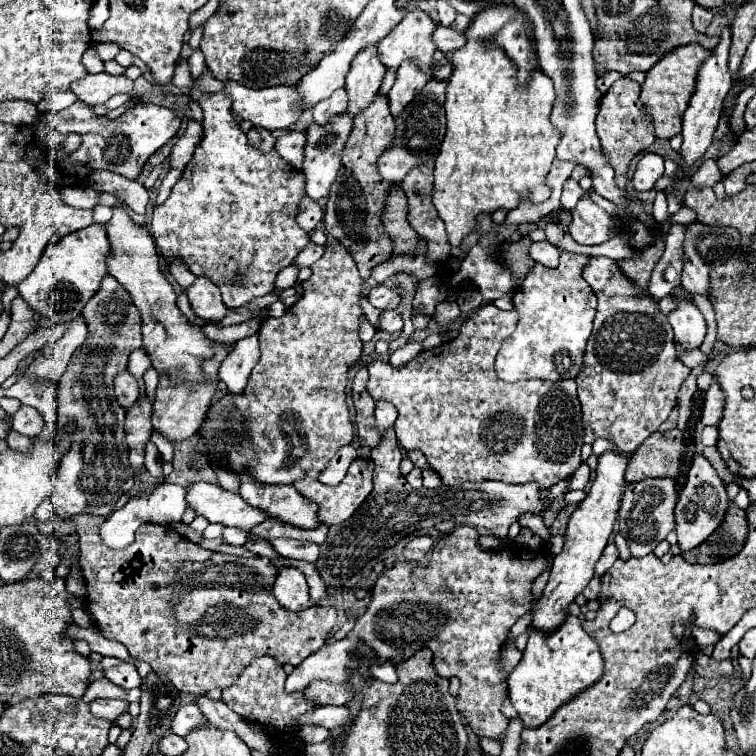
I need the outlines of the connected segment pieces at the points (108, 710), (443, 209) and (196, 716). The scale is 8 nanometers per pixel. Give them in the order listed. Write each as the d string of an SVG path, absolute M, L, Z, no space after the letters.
M96 699L96 703L90 703L92 715L100 715L102 719L118 719L118 715L126 713L130 707L128 701L110 701L110 699Z
M514 5L490 7L480 11L480 15L474 17L472 25L466 31L468 43L452 53L454 71L448 79L444 103L448 125L444 143L440 145L440 153L436 157L432 201L446 225L448 243L454 247L460 247L462 239L476 229L478 215L492 215L498 209L512 211L520 205L522 199L528 199L530 203L542 203L550 197L552 191L546 185L546 175L556 157L556 147L560 141L560 131L548 119L554 105L552 81L542 71L534 71L526 87L516 87L516 67L512 65L512 61L506 59L500 49L486 49L486 41L512 17L526 19L526 15Z
M188 703L188 705L182 705L178 709L178 713L174 715L172 719L172 733L184 737L188 731L192 731L192 727L200 727L200 723L204 723L206 717L202 715L202 711L198 709L196 703Z

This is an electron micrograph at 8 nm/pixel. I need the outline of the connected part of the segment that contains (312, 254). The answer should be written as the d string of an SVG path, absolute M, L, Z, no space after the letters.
M308 243L302 251L300 251L300 255L296 255L296 259L292 261L292 265L296 265L298 269L302 269L302 267L310 267L312 263L316 263L320 257L322 257L322 251L324 247L322 245L316 245L316 243Z

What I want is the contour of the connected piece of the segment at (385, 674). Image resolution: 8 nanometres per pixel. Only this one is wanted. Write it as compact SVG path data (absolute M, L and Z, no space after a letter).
M384 663L384 665L370 665L370 671L372 671L372 675L376 679L380 679L384 683L396 683L398 681L396 669L392 665L388 665L388 663Z

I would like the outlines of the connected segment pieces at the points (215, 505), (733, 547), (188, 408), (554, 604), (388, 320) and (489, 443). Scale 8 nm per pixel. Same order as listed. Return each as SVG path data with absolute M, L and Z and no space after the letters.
M194 483L186 493L188 505L204 515L210 523L222 523L226 527L238 527L244 531L260 525L268 515L262 509L248 507L248 503L234 491L224 491L212 483Z
M734 503L728 507L728 515L724 517L724 523L718 527L718 531L704 541L704 545L694 547L692 551L686 551L682 557L688 563L720 563L724 559L730 559L740 553L748 537L748 517L744 509L738 509Z
M216 343L216 355L208 361L204 361L202 369L204 373L208 375L208 381L206 383L200 383L200 385L178 385L178 387L172 387L168 383L168 377L162 377L160 379L160 385L156 389L156 397L154 397L154 413L152 413L152 427L154 431L158 431L160 435L164 435L170 443L180 443L188 437L192 437L204 417L206 417L206 411L210 407L210 401L216 393L216 379L218 379L218 367L220 363L224 361L224 357L228 355L228 349L224 347L224 343Z
M604 453L600 455L598 469L596 469L596 479L582 503L574 509L570 521L568 521L568 531L564 535L564 547L562 551L554 557L554 565L550 569L550 579L540 595L540 599L532 607L532 623L530 627L540 631L540 633L552 633L556 631L564 619L568 617L568 607L574 603L574 599L584 591L588 581L594 577L594 565L600 559L604 547L608 545L608 539L614 529L614 519L620 507L620 495L626 485L624 481L624 471L626 471L628 459L620 457L618 453Z
M398 309L382 311L380 327L382 327L382 331L388 331L388 333L398 333L398 331L402 331L402 327L404 327L404 319L402 319L400 311L398 311Z
M486 303L476 309L460 325L458 337L446 341L434 349L424 349L402 369L394 369L388 361L372 359L366 363L370 379L366 383L368 393L376 399L388 399L398 409L396 437L404 449L420 449L430 467L440 475L448 487L466 481L498 479L504 483L530 483L536 481L540 489L548 489L558 481L570 477L580 461L582 447L582 413L576 395L576 381L546 381L530 379L504 383L496 377L494 359L500 343L514 331L516 311L502 311L494 303Z

